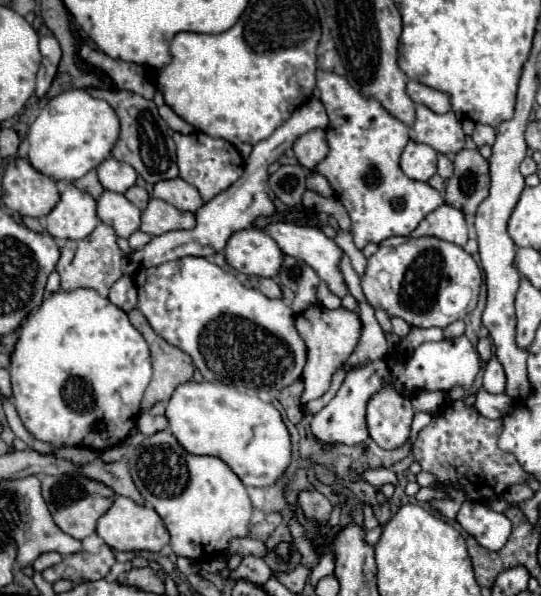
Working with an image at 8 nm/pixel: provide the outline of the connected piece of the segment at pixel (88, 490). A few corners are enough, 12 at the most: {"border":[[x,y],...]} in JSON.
{"border":[[82,473],[46,475],[54,523],[74,539],[96,531],[116,491]]}

